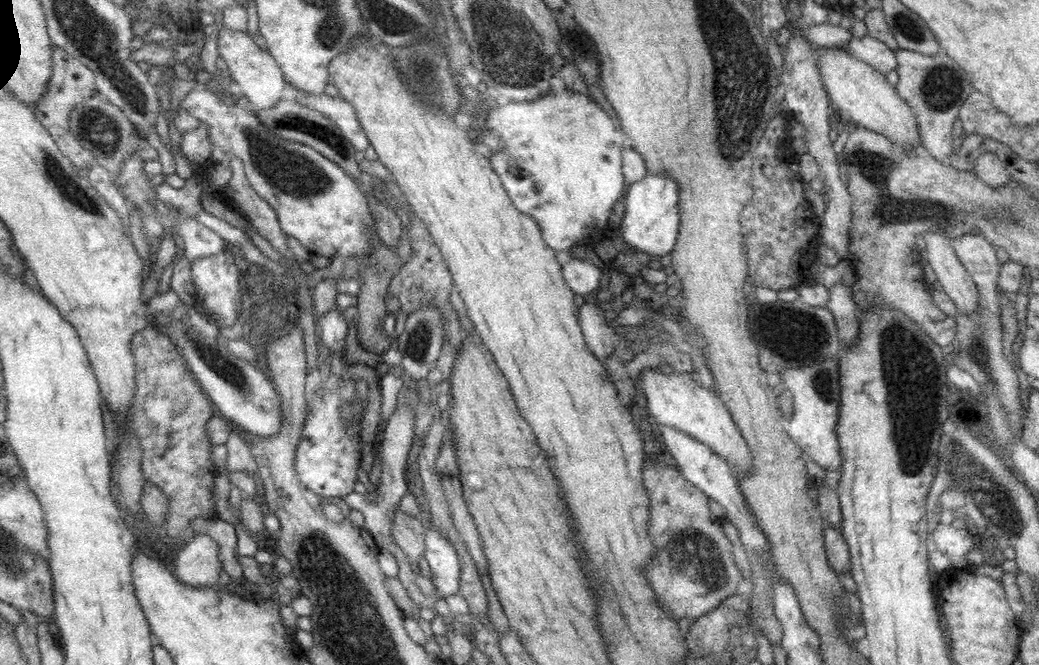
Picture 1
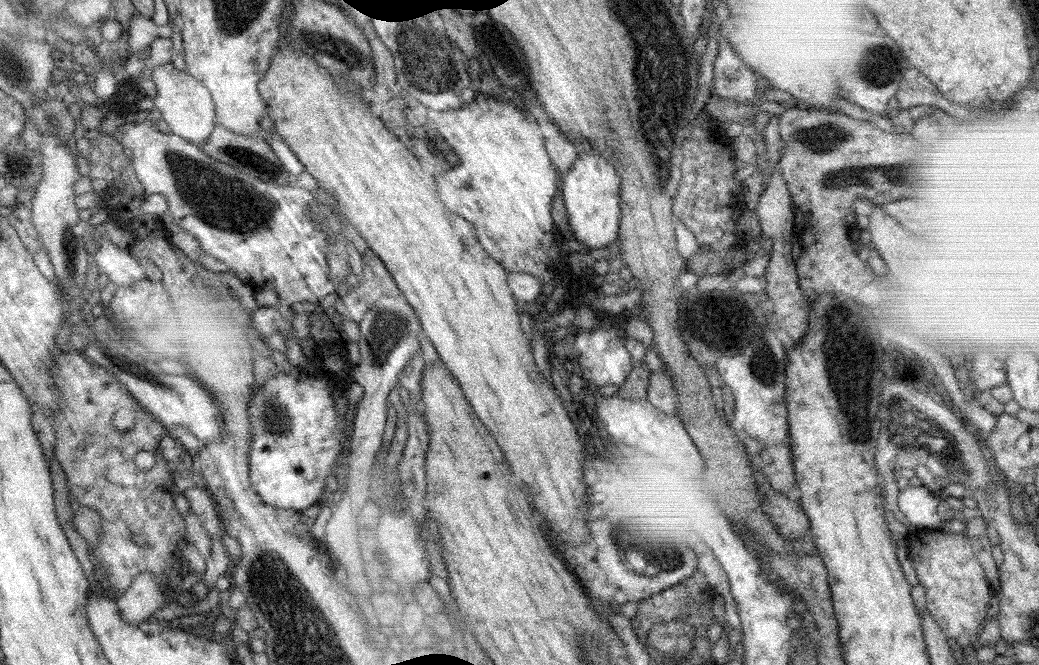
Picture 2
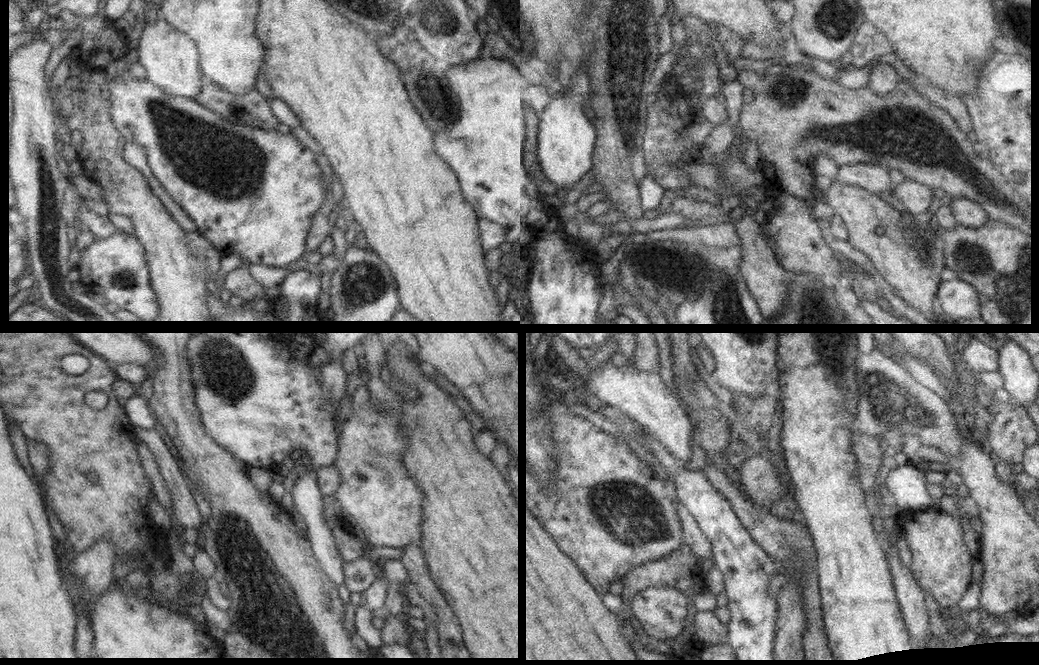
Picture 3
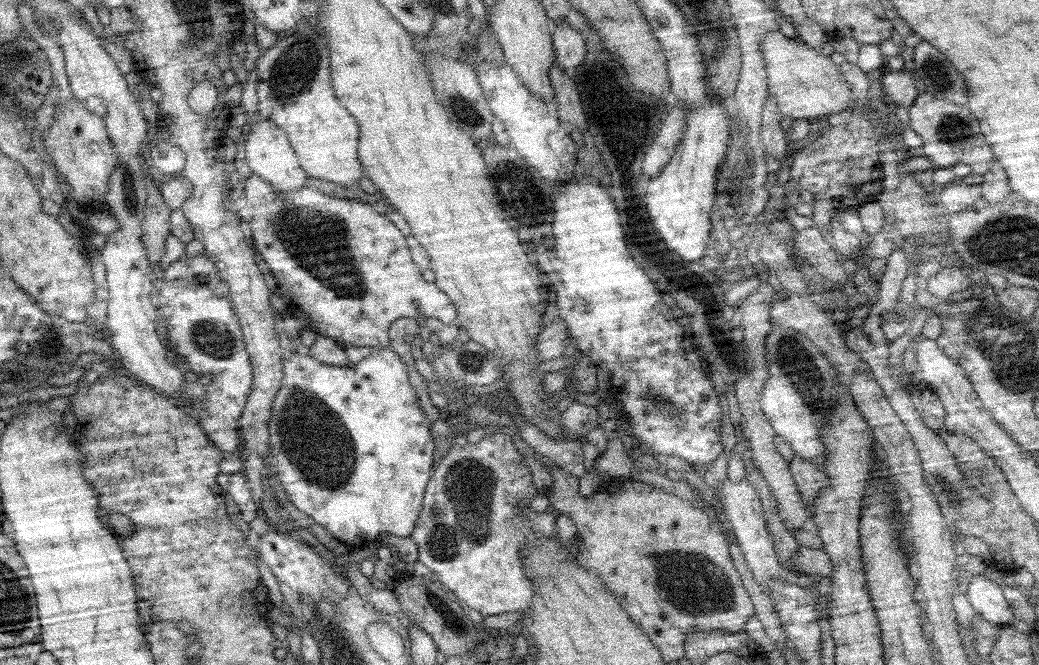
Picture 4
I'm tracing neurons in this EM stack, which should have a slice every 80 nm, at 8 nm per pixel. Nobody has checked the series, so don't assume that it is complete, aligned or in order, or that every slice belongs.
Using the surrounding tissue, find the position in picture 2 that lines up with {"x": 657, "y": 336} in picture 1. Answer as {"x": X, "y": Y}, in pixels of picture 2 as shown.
{"x": 602, "y": 345}

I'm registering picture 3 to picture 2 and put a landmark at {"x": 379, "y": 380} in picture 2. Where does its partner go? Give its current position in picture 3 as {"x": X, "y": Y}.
{"x": 334, "y": 344}

